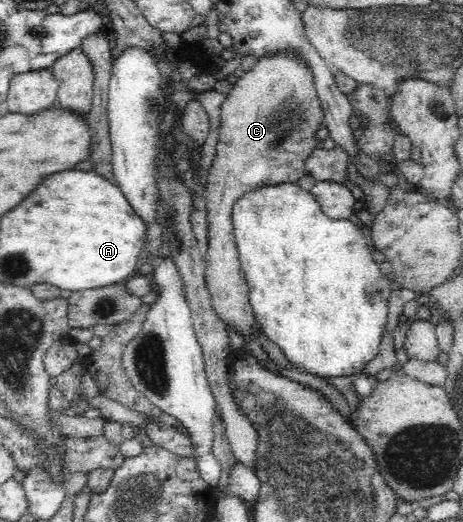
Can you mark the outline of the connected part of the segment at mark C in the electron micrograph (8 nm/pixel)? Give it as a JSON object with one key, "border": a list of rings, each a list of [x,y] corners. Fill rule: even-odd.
{"border":[[[277,52],[271,56],[263,56],[255,60],[249,71],[242,71],[233,89],[225,96],[221,105],[221,122],[219,140],[215,150],[215,158],[208,168],[206,182],[206,213],[209,223],[209,248],[205,252],[206,289],[210,291],[212,307],[217,317],[225,324],[230,324],[237,332],[255,339],[253,328],[258,322],[252,312],[249,301],[249,288],[243,267],[239,261],[239,250],[234,236],[232,220],[233,204],[247,192],[257,190],[259,185],[296,184],[307,174],[305,159],[315,148],[317,130],[322,123],[323,113],[314,85],[311,69],[304,60],[300,60],[294,52]]]}

